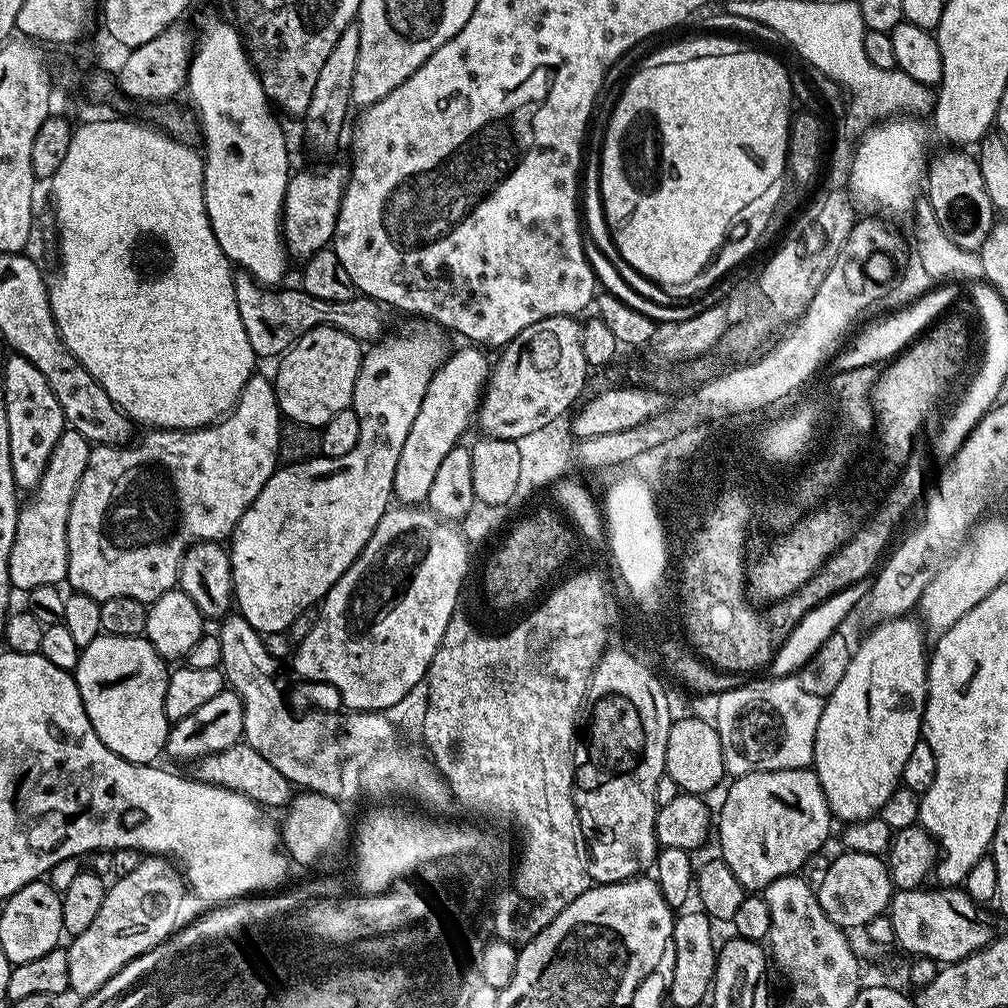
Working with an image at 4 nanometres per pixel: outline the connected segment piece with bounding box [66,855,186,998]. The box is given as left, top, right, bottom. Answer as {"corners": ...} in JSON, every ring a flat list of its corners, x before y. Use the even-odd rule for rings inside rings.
{"corners":[[149,855,126,877,113,879,94,922,82,934,71,937,72,945,67,945,69,989,80,998,94,995,132,959,158,949,164,939,165,943,177,931,184,892,186,896,181,873,163,856]]}

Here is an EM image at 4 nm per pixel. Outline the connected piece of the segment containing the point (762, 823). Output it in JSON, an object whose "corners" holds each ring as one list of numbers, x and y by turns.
{"corners":[[811,767,778,769,773,772,748,773,731,781,728,793,718,808,719,855,734,870,734,878,742,882,746,890,763,890,779,876,791,876,828,840,828,831,834,825,834,817,828,808,824,791]]}

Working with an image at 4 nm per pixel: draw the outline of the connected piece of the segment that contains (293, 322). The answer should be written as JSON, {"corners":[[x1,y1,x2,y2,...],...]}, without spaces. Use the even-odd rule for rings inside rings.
{"corners":[[243,270,237,271,234,279,238,314,242,314,246,338,250,338,250,346,258,358,283,357,293,344,315,328,337,328,361,342,376,342,385,335,385,309,377,301,369,300,366,296,357,295,346,302,322,302,322,298,314,298,300,286,273,290,260,284]]}

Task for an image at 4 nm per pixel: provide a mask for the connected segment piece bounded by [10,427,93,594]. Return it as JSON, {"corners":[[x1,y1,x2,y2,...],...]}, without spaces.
{"corners":[[70,427,54,444,44,473,36,487,31,489,28,501,20,504,18,526,14,530,14,546,10,546,10,582,17,593,26,594,34,586,63,585,68,578,68,547,66,546,66,522,70,518,70,502,82,470,90,458,93,445,82,434]]}

